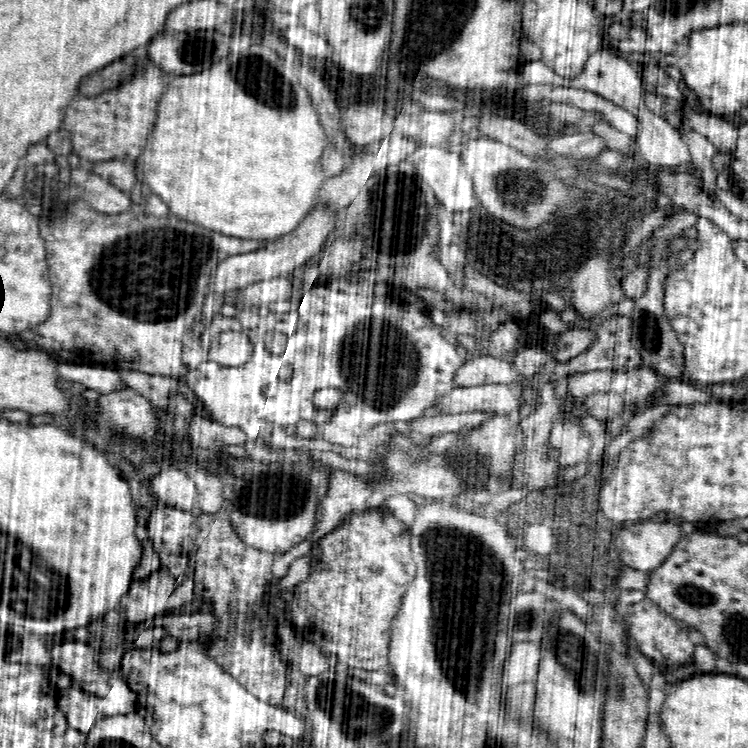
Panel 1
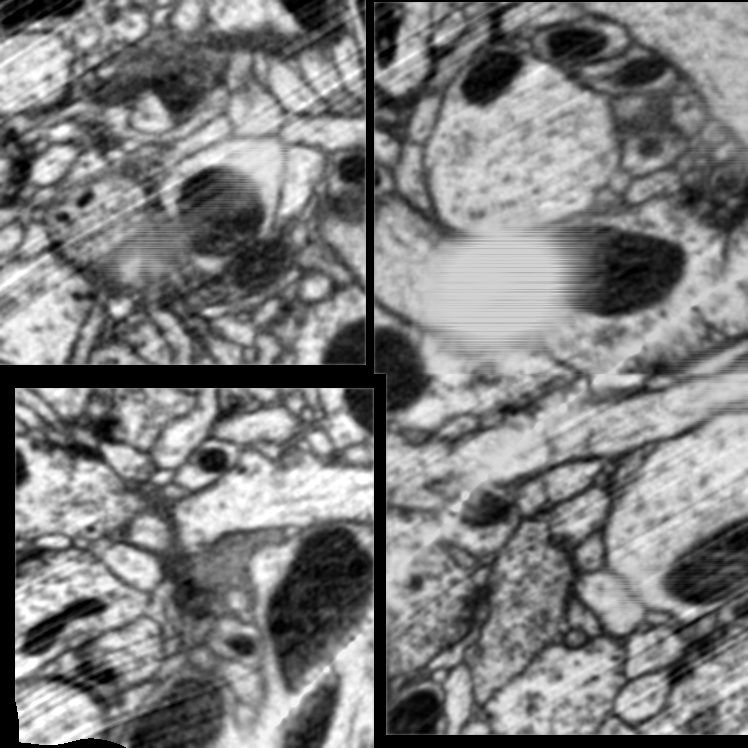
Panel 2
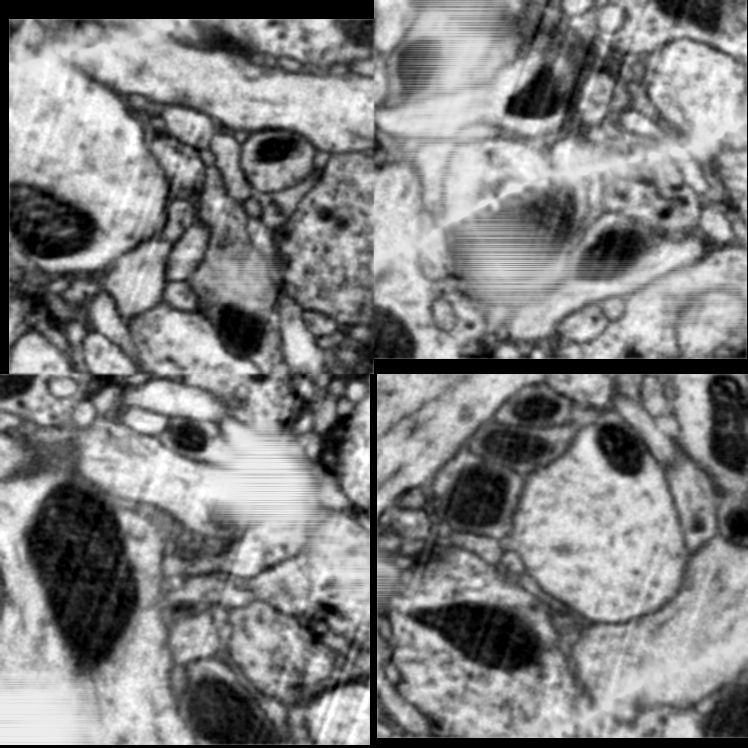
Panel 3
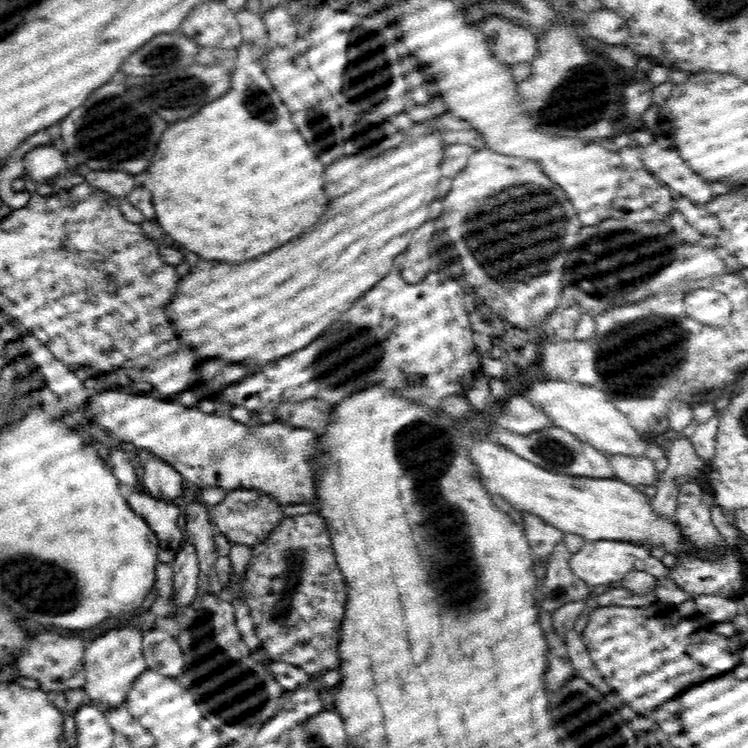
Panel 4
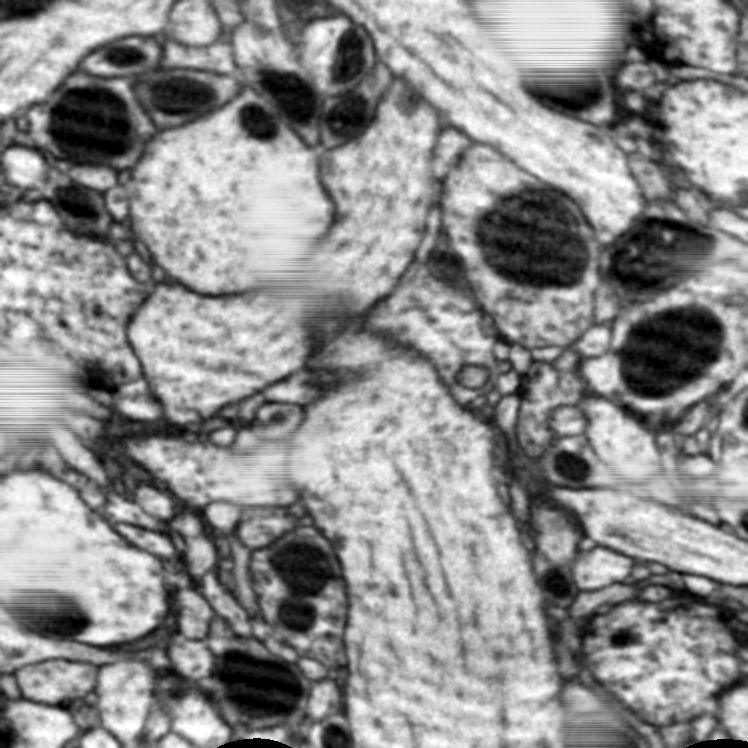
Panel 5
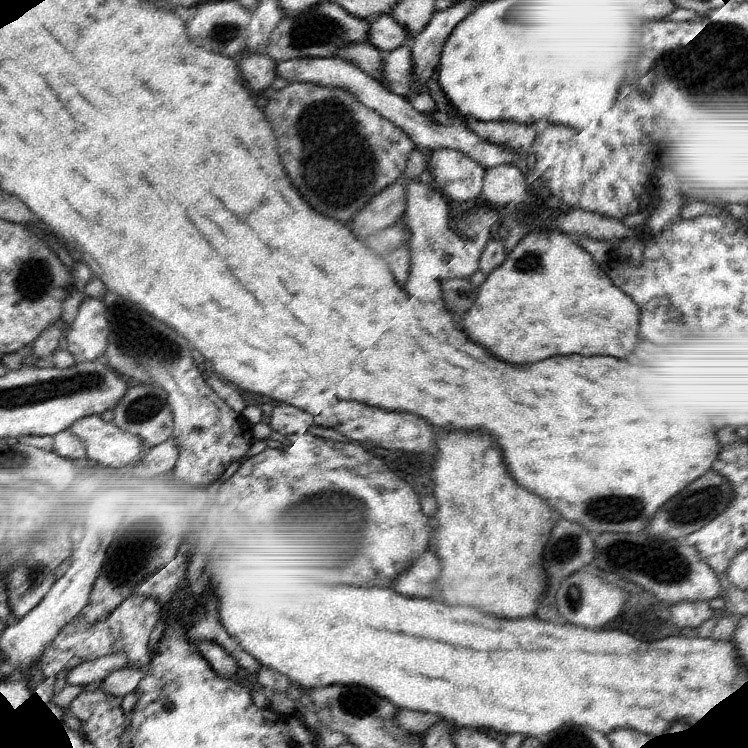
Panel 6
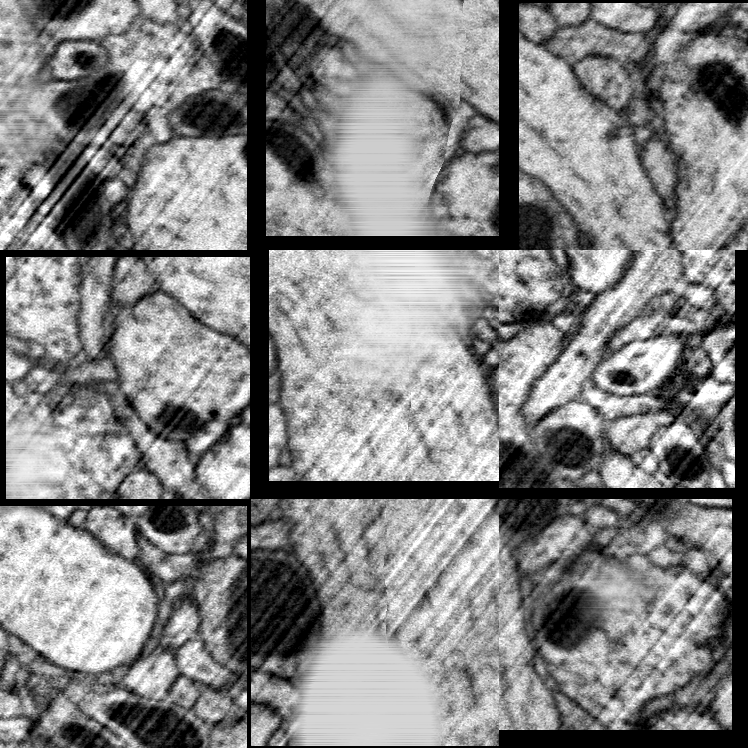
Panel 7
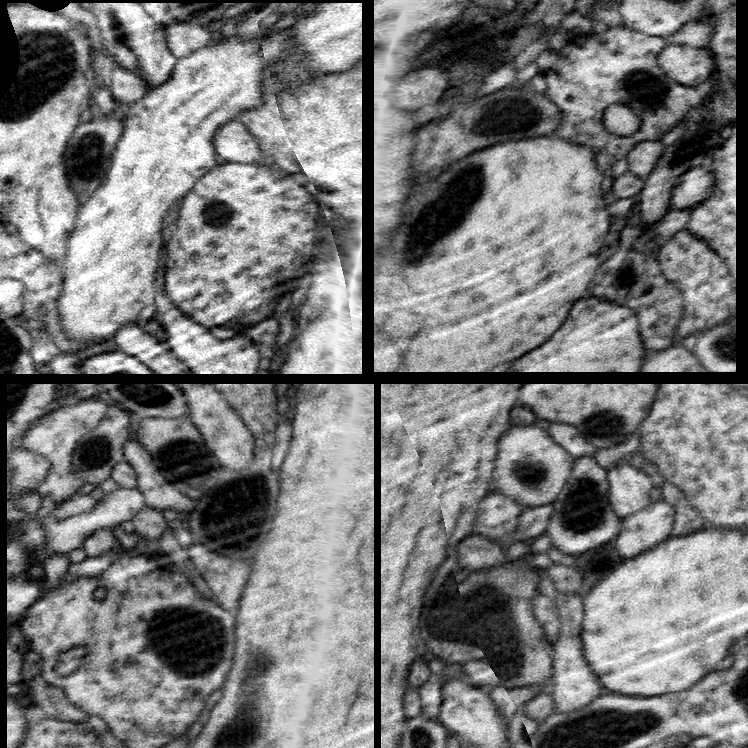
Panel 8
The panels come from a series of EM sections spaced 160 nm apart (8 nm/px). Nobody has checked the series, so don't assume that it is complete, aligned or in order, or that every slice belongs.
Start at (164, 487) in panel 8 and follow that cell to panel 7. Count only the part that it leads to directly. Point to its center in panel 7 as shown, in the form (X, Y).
(634, 432)

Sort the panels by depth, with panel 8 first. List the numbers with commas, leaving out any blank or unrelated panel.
8, 7, 6, 5, 4, 3, 2, 1

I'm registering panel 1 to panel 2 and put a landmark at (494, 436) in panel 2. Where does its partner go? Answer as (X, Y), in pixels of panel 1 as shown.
(267, 430)

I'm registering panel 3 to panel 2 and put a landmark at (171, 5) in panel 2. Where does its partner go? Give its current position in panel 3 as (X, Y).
(560, 12)

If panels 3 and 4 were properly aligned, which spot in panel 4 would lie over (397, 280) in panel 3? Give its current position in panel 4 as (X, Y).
(388, 285)

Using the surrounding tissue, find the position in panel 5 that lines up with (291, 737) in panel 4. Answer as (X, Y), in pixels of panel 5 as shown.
(316, 733)

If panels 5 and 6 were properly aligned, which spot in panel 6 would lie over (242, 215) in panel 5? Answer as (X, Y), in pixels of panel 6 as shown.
(595, 442)

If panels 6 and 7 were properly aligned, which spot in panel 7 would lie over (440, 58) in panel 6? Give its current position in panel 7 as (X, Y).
(140, 642)

